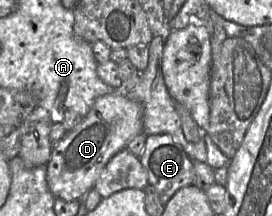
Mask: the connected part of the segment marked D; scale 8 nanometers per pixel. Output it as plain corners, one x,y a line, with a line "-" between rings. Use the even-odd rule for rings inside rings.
122,90
98,97
83,121
53,147
46,164
46,179
50,191
55,198
79,200
94,187
109,160
141,133
143,110
139,102

